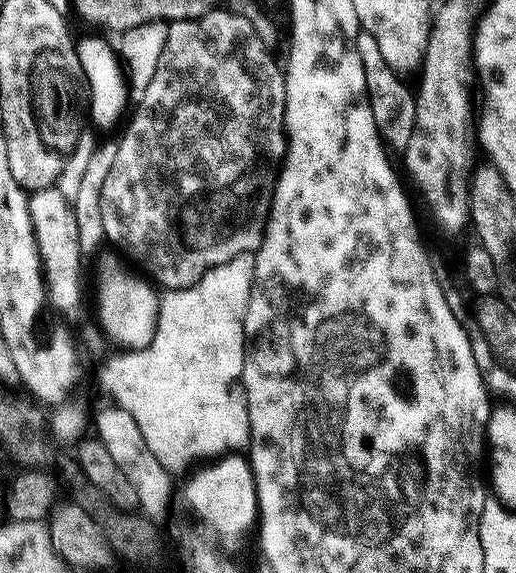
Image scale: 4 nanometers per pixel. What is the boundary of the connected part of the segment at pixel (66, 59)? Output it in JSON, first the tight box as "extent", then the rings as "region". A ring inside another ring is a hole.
{"extent":[32,44,90,156],"region":[[[54,44],[45,52],[44,58],[37,57],[32,65],[32,111],[36,113],[38,132],[49,148],[61,156],[71,153],[82,133],[80,125],[86,122],[86,99],[90,86],[75,45]]]}

